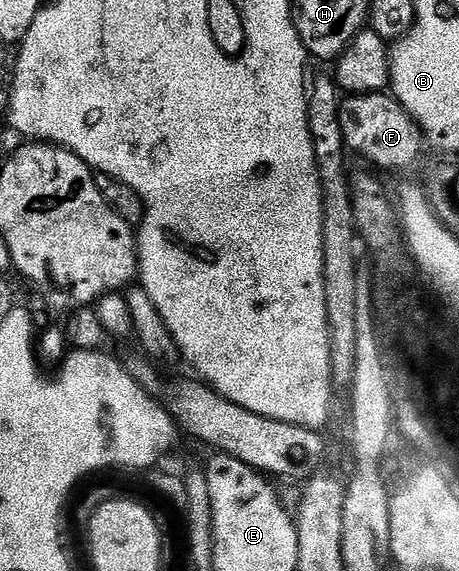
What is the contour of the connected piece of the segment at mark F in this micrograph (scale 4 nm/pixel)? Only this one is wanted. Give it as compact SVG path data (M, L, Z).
M371 92L365 96L349 95L340 106L340 121L342 122L342 134L344 143L349 153L357 152L365 156L372 164L385 168L388 172L400 172L408 168L420 156L420 151L426 148L423 132L416 126L416 121L403 106L398 103L395 96L384 92Z

